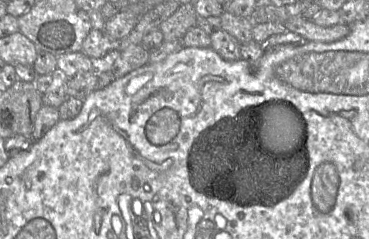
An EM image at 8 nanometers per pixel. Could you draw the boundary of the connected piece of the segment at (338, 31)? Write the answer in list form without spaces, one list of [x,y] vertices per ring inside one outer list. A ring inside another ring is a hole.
[[[302,16],[291,17],[283,25],[288,31],[299,34],[306,41],[335,42],[345,38],[350,32],[350,26],[348,25],[337,24],[323,27]]]

